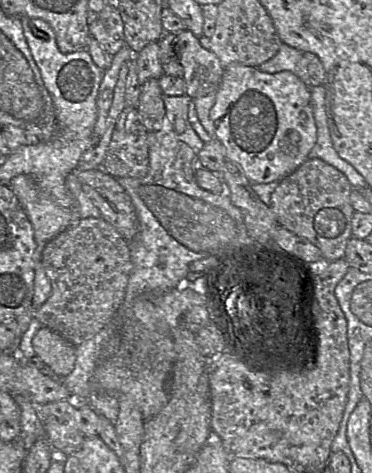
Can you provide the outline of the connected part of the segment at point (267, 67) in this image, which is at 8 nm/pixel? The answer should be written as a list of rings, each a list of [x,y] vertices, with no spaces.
[[[282,43],[278,52],[257,68],[265,73],[291,72],[304,84],[311,87],[304,54],[289,45]]]

